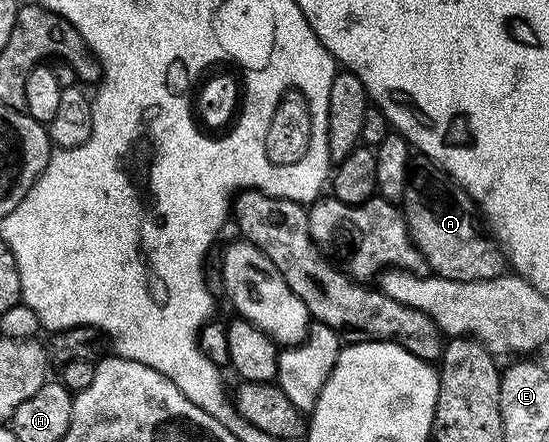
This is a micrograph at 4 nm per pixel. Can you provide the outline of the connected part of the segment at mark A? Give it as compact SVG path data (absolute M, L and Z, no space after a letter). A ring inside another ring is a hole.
M422 159L419 162L410 174L410 210L407 208L404 216L410 237L425 264L430 264L437 276L453 281L483 281L503 276L505 269L502 268L508 265L503 246L493 236L486 237L487 230L477 201L473 201L453 177L434 177L436 166L433 161Z

